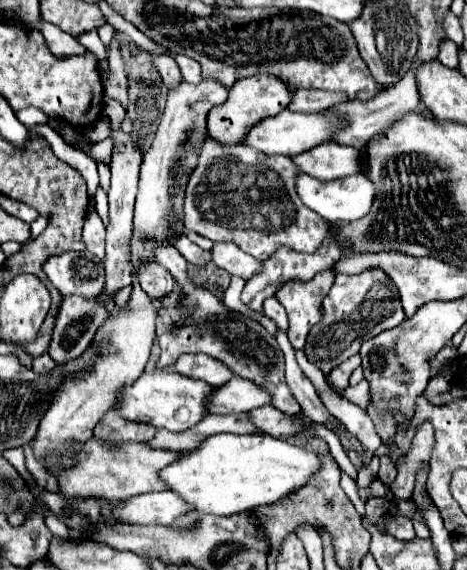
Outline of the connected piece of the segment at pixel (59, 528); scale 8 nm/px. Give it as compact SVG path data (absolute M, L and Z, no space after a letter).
M49 511L49 519L45 519L45 523L49 523L49 529L53 531L53 535L59 535L59 537L67 537L67 527Z

